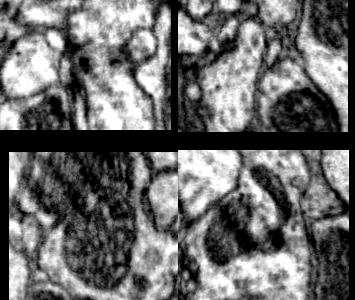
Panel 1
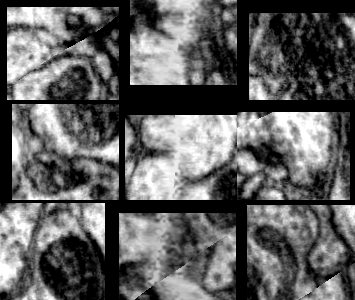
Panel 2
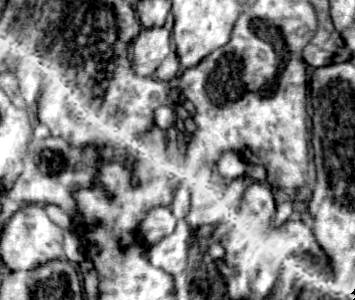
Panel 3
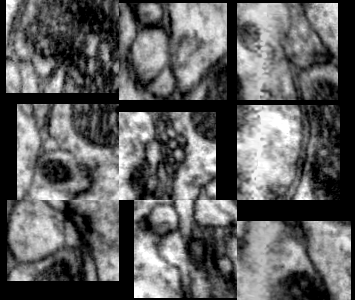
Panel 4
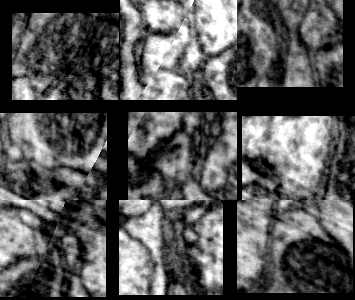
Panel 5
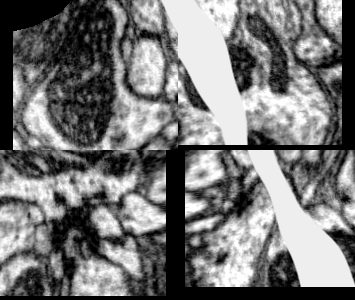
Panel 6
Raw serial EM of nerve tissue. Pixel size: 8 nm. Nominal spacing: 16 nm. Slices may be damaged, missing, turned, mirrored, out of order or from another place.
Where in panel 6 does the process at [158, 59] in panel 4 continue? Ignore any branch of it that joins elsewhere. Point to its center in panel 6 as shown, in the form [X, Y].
[146, 76]

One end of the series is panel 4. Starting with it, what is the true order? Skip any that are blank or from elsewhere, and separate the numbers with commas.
4, 1, 3, 5, 2, 6

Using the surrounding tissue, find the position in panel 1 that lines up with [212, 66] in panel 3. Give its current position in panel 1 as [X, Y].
[220, 214]

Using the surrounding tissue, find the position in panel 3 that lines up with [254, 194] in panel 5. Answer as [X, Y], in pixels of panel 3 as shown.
[246, 184]

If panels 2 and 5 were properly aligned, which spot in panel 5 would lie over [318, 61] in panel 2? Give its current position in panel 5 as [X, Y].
[93, 59]

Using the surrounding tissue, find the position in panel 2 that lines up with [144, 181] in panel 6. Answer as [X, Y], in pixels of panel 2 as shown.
[200, 267]

